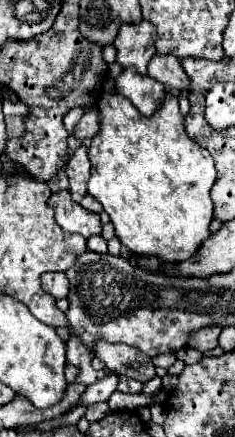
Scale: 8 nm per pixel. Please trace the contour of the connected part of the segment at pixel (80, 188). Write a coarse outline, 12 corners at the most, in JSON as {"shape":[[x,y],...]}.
{"shape":[[80,145],[68,165],[70,195],[80,201],[90,177],[88,149]]}

